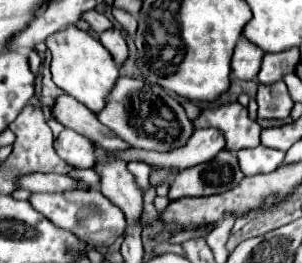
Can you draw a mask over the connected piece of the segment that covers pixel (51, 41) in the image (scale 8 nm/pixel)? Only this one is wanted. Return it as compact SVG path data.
M67 27L63 31L57 31L53 33L53 37L47 37L45 43L53 53L53 61L51 61L53 83L73 99L83 103L87 109L91 109L95 115L101 109L105 109L109 101L109 93L113 91L119 77L119 67L113 55L95 37L91 37L87 31L81 31L77 27Z

